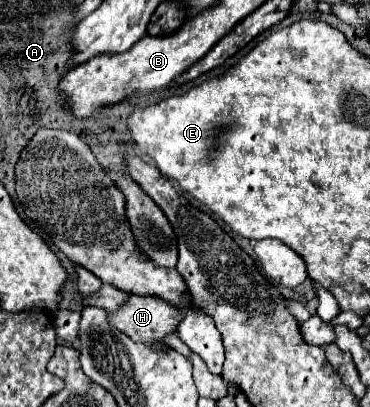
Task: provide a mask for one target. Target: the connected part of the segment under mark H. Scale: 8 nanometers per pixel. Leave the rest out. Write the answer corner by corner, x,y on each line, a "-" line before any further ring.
125,294
125,302
109,312
109,324
125,332
135,342
163,342
163,336
173,332
181,322
181,314
175,306
169,306
157,296

